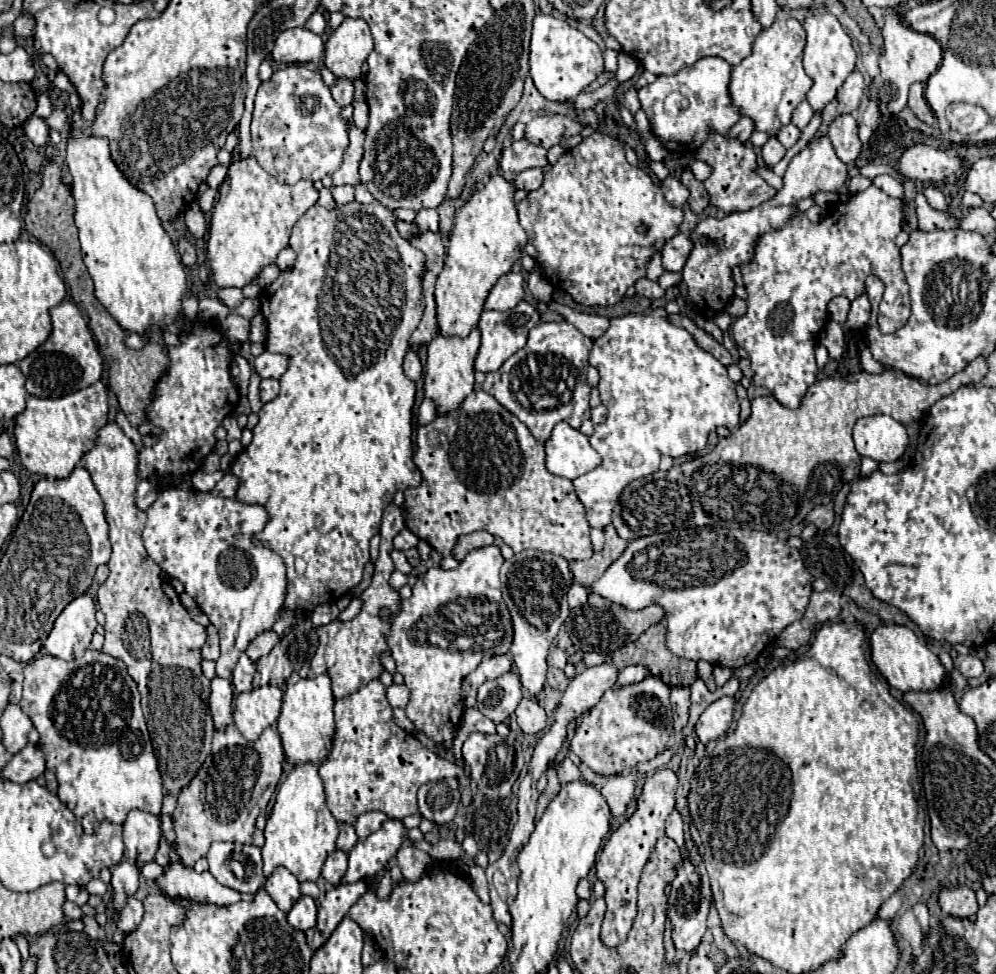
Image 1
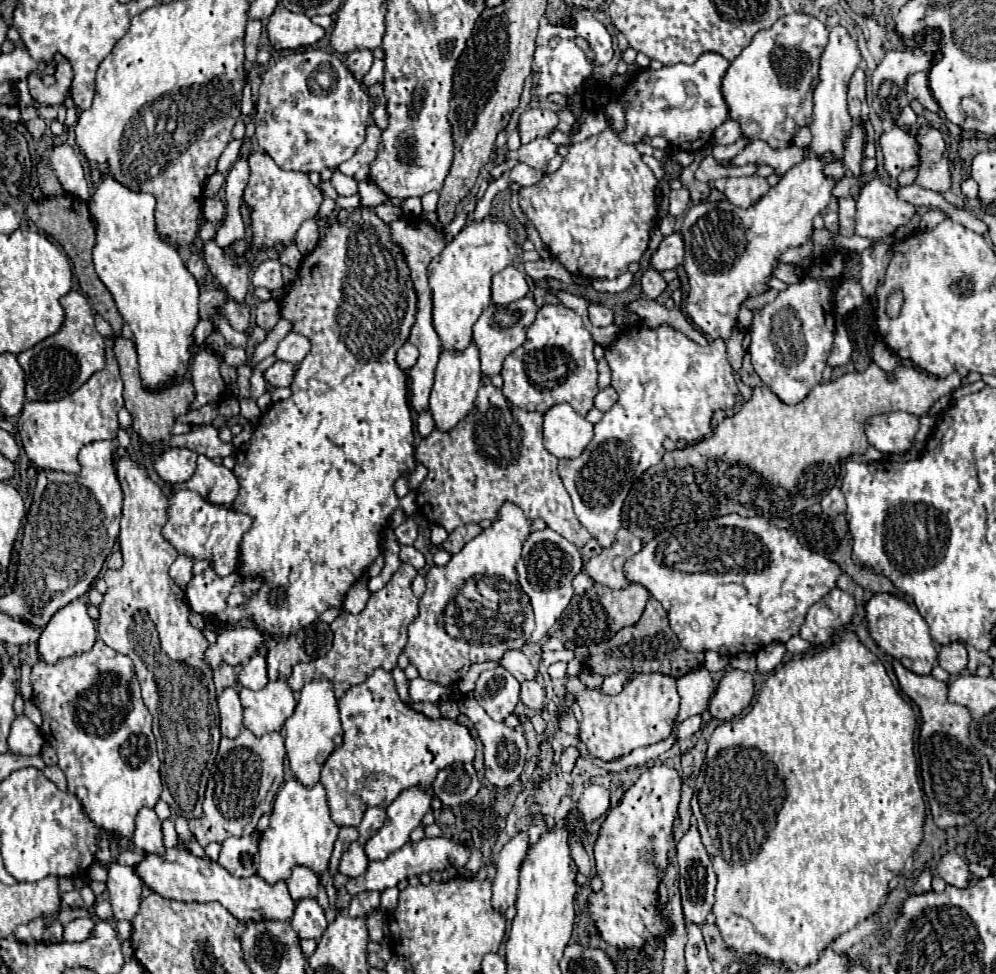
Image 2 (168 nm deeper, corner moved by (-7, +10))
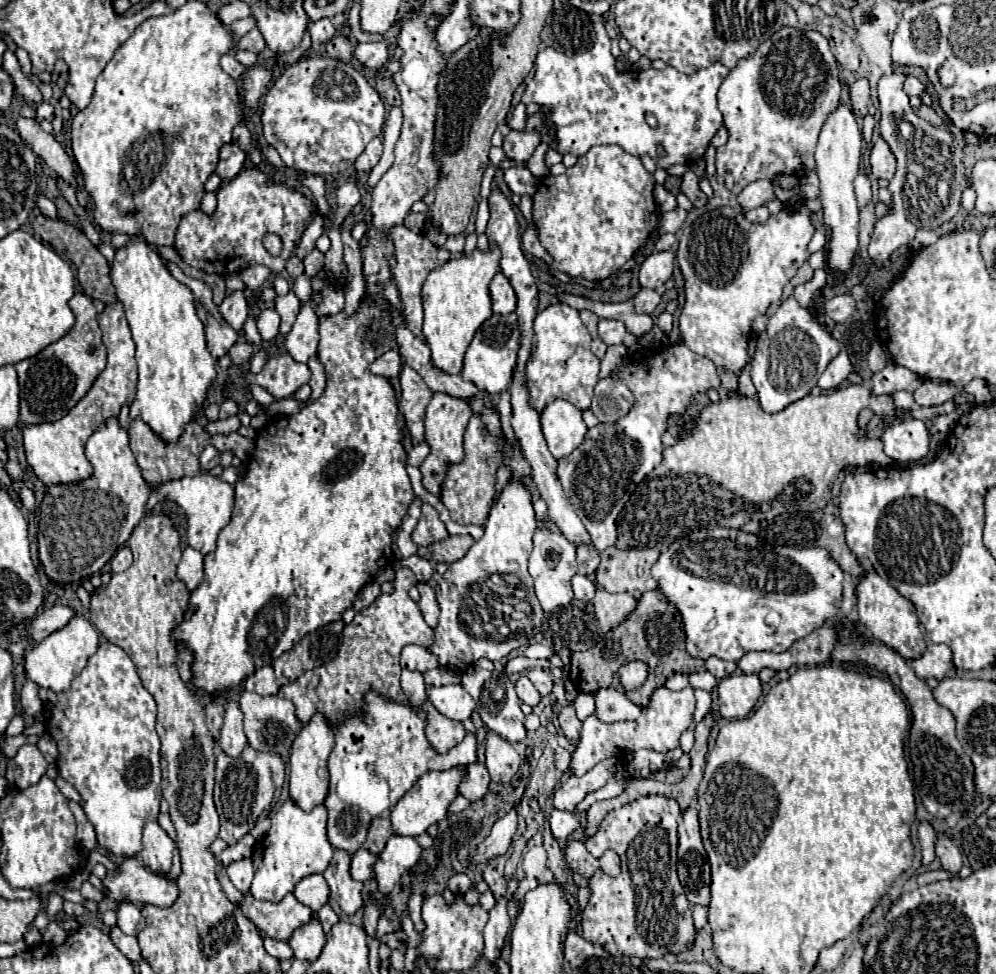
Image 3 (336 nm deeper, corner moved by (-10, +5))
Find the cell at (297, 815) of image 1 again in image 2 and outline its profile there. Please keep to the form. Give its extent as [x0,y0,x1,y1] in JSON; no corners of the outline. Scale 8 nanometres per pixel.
[257,777,339,883]

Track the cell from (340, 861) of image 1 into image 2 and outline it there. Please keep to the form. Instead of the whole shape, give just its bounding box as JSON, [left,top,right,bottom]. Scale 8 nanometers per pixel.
[339,843,369,877]

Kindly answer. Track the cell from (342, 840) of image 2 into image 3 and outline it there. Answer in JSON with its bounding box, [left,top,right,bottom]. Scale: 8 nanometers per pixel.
[324,850,362,914]

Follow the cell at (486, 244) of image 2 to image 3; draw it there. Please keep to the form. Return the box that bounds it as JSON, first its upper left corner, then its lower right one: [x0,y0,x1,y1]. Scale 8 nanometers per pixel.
[422,248,500,374]

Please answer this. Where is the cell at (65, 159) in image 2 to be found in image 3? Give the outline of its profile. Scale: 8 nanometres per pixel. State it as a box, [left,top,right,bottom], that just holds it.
[16,118,76,184]

